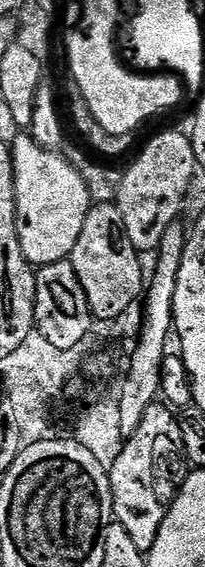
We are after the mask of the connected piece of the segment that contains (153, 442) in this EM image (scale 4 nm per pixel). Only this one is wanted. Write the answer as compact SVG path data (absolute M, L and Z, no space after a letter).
M156 404L144 412L140 426L136 428L134 434L130 435L122 443L123 451L119 454L115 466L111 470L111 483L115 489L115 513L118 521L130 534L142 535L142 530L158 531L159 527L167 520L167 513L179 496L179 491L187 480L188 467L183 467L183 458L179 453L183 446L179 443L179 422L166 410L162 404Z

